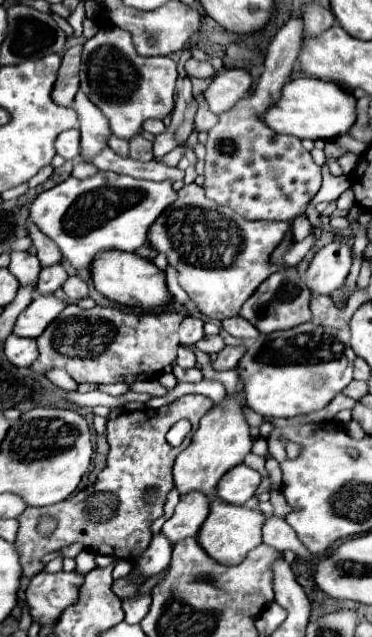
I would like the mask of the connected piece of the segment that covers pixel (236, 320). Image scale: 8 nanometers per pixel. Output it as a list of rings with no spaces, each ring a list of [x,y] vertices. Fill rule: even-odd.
[[[233,316],[233,318],[225,318],[221,322],[221,326],[231,334],[231,336],[237,336],[237,338],[245,338],[245,340],[255,340],[259,336],[259,330],[247,322],[245,318],[241,316]]]

